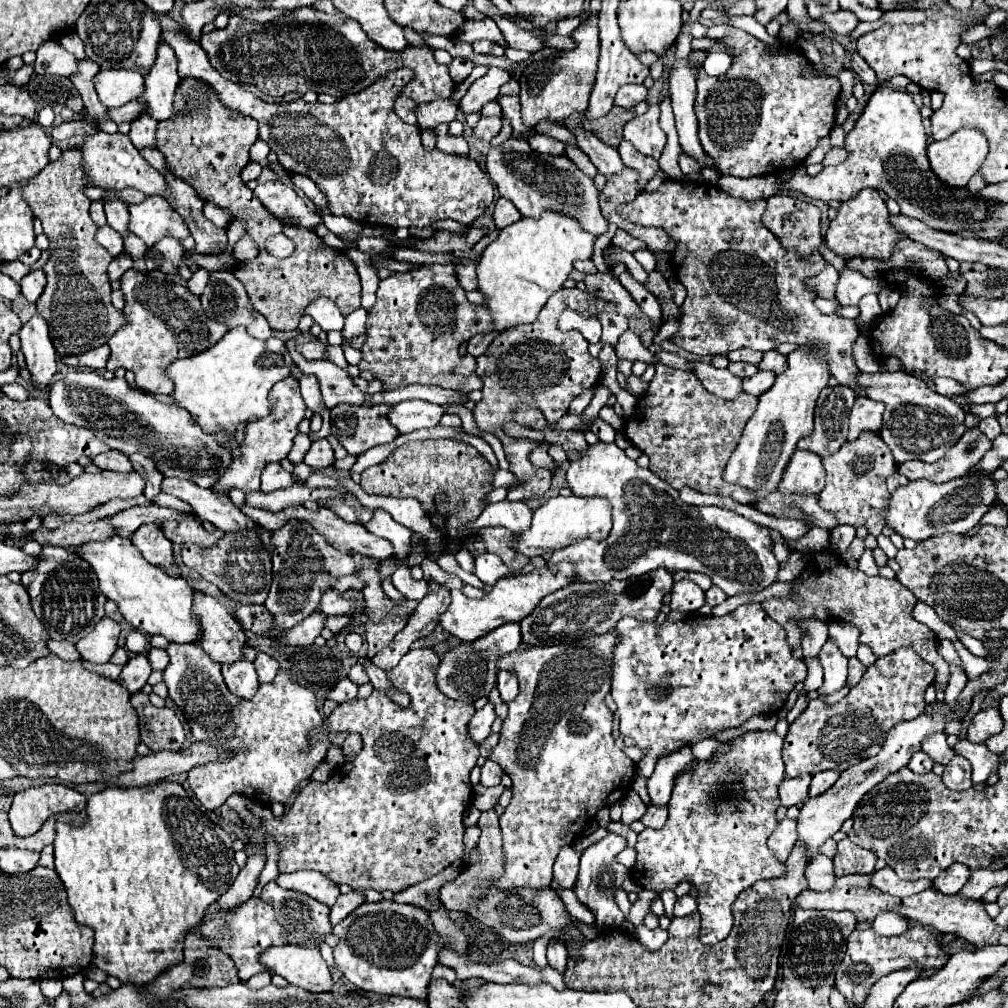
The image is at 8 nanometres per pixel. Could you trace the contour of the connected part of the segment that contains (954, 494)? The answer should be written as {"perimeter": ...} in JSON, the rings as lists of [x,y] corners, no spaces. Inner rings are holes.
{"perimeter":[[[969,471],[963,477],[931,483],[929,479],[909,481],[905,487],[899,487],[889,501],[887,525],[891,525],[901,537],[909,537],[913,541],[929,539],[941,533],[967,533],[971,531],[979,519],[989,511],[989,507],[997,499],[997,487],[989,473]]]}

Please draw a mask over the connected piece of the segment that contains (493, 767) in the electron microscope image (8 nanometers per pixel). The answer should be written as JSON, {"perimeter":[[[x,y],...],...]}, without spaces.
{"perimeter":[[[487,759],[487,761],[483,763],[483,767],[481,767],[481,785],[485,785],[485,787],[499,785],[499,783],[501,783],[501,775],[503,775],[501,767],[499,767],[495,761]]]}

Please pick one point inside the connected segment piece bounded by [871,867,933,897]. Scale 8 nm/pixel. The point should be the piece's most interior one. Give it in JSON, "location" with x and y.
{"location":[886,878]}

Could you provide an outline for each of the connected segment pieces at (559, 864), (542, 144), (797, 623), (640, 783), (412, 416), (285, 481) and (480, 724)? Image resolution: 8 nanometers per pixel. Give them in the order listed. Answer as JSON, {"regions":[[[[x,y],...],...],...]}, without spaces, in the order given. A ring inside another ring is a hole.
{"regions":[[[[563,847],[559,851],[555,865],[553,865],[553,877],[555,877],[555,883],[557,883],[557,887],[553,889],[555,893],[559,893],[559,889],[571,889],[567,885],[571,885],[577,877],[579,857],[581,857],[581,851],[575,851],[573,847]],[[559,885],[563,885],[563,887],[559,887]]],[[[545,135],[531,137],[529,145],[531,145],[533,151],[537,151],[537,153],[549,153],[549,155],[563,155],[563,151],[565,151],[565,145],[561,141],[545,137]]],[[[819,551],[813,553],[805,569],[799,573],[799,577],[791,583],[791,597],[787,599],[769,599],[763,601],[763,611],[775,619],[787,633],[787,645],[791,649],[797,649],[803,639],[801,621],[817,619],[817,621],[845,621],[855,625],[861,635],[859,643],[873,649],[877,657],[889,655],[891,651],[899,647],[911,647],[921,659],[931,663],[935,667],[935,681],[933,687],[945,691],[949,685],[949,663],[937,653],[937,635],[923,623],[913,619],[913,607],[917,603],[917,597],[909,593],[897,579],[885,579],[881,575],[869,577],[859,569],[851,569],[841,555],[833,551]]],[[[636,775],[632,782],[632,789],[640,796],[642,801],[648,806],[650,798],[646,788],[647,778]]],[[[401,401],[391,407],[389,421],[399,429],[399,433],[411,433],[415,429],[435,427],[443,415],[441,405],[425,403],[425,401]]],[[[269,463],[269,467],[261,473],[260,489],[264,493],[270,493],[277,489],[284,489],[291,486],[295,479],[291,473],[287,473],[281,463]]],[[[487,703],[483,709],[479,709],[473,719],[469,721],[469,739],[473,743],[481,743],[489,733],[491,733],[491,723],[495,719],[495,711],[493,711],[493,705]]]]}

